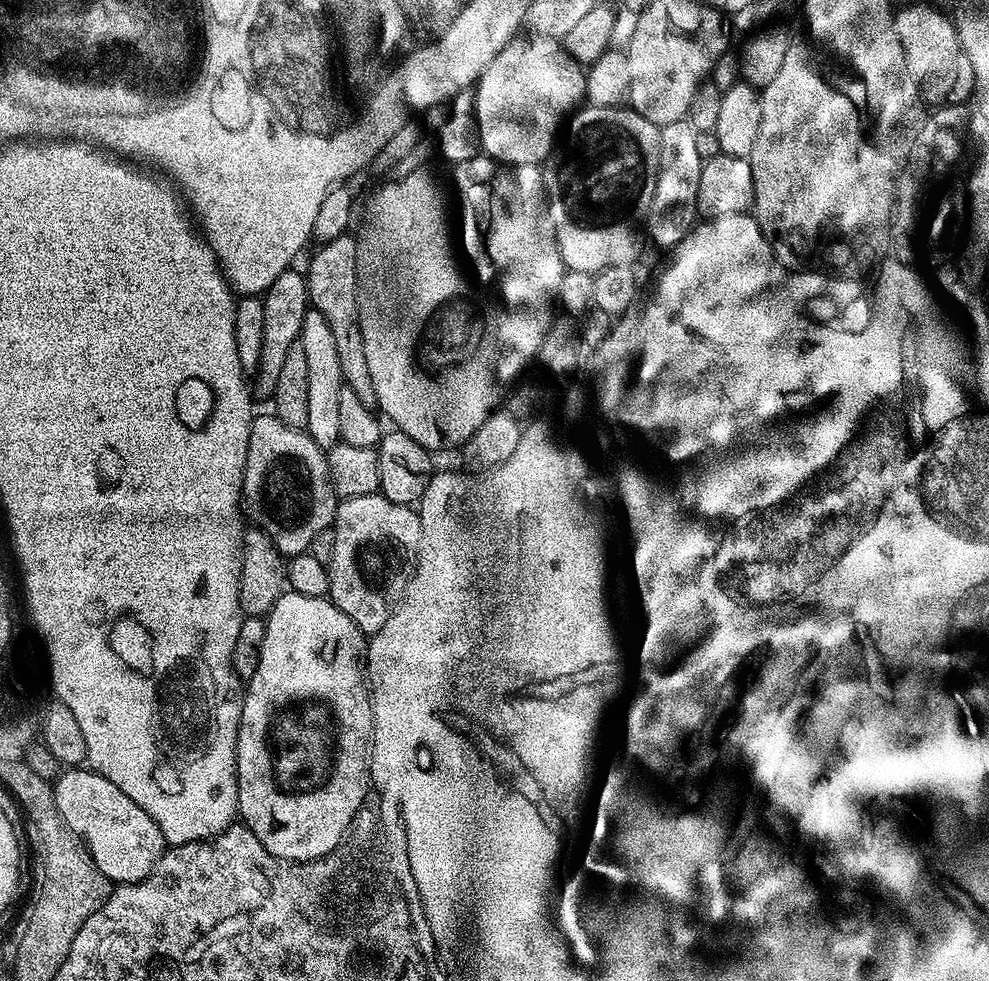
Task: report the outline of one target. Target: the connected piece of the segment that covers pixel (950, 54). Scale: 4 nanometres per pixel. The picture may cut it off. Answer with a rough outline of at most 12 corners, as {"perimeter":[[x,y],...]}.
{"perimeter":[[895,9],[925,105],[963,105],[972,63],[951,15]]}

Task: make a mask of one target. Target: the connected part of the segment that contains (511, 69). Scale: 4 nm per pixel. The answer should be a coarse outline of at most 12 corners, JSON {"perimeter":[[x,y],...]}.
{"perimeter":[[517,34],[480,75],[483,155],[540,166],[585,99],[557,37]]}

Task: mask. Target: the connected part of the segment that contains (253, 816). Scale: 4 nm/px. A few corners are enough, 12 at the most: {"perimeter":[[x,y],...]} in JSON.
{"perimeter":[[286,590],[236,738],[238,816],[319,860],[370,789],[366,636]]}

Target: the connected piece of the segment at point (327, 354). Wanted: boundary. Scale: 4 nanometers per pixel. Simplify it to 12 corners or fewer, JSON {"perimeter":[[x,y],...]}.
{"perimeter":[[309,307],[298,343],[306,354],[306,431],[322,449],[341,443],[345,388],[334,334]]}

